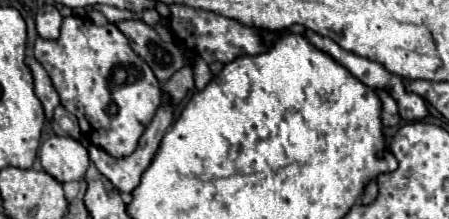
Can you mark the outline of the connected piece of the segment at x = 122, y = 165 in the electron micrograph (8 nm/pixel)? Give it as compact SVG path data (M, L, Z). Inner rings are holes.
M162 94L162 104L158 106L156 116L154 116L154 120L150 122L150 126L144 130L144 134L142 134L142 138L140 138L140 144L138 144L136 152L134 152L132 156L128 156L128 158L112 158L112 156L106 154L102 148L90 146L88 152L90 152L92 164L94 164L94 166L116 186L116 188L120 188L120 190L124 190L124 192L132 192L132 190L138 186L142 172L150 166L150 162L152 162L152 158L154 158L154 154L156 154L156 150L158 150L158 146L160 146L160 140L162 140L164 132L168 130L168 126L170 126L170 122L172 122L172 112L174 112L174 106L172 106L168 94Z

